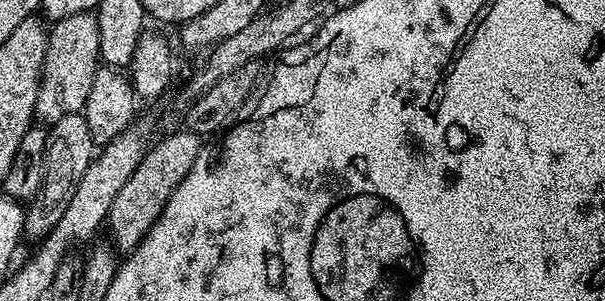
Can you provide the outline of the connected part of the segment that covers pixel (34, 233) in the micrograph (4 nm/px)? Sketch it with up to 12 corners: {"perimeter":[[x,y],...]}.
{"perimeter":[[82,113],[48,129],[45,179],[25,208],[44,241],[95,155]]}

